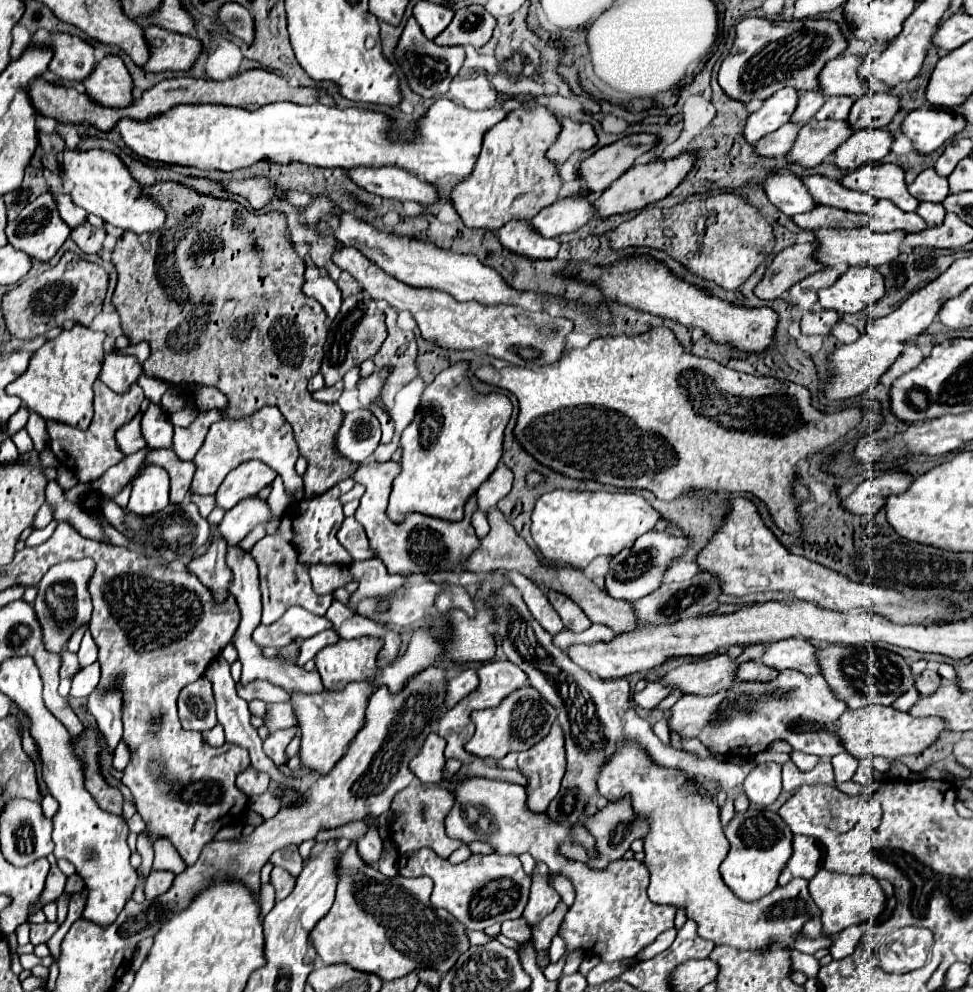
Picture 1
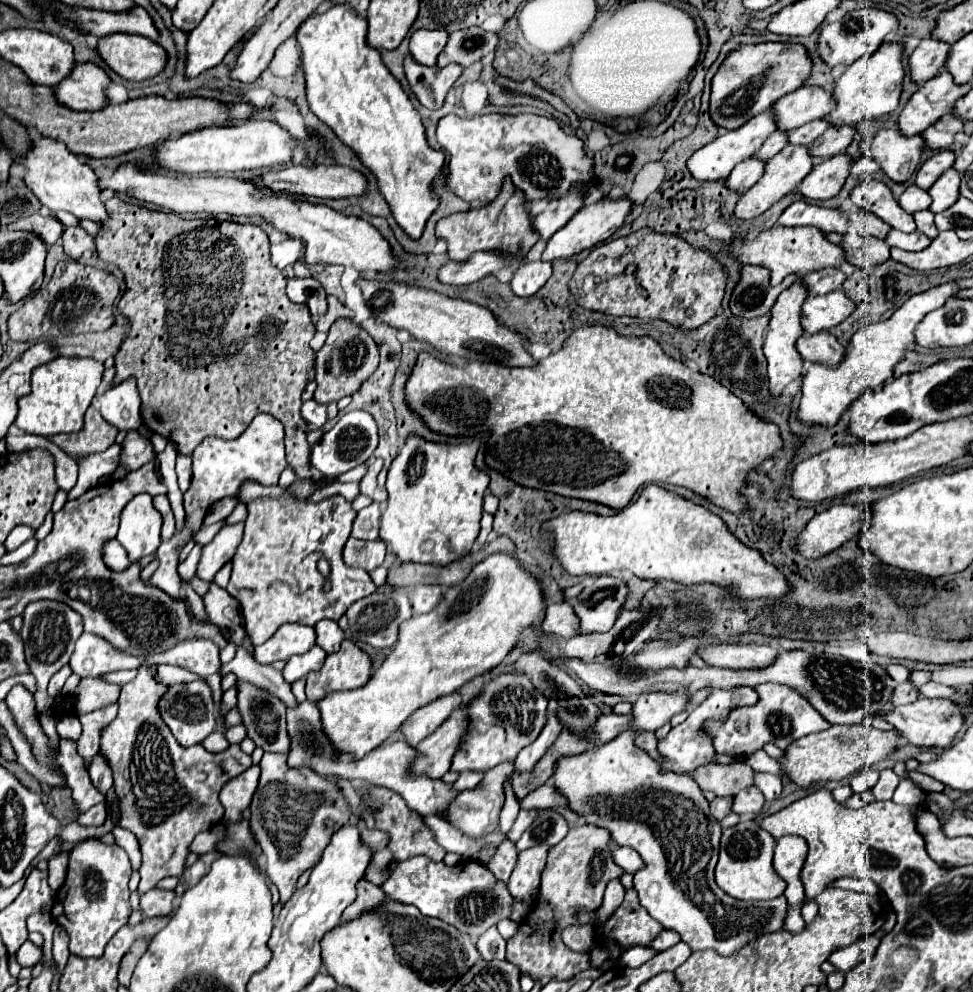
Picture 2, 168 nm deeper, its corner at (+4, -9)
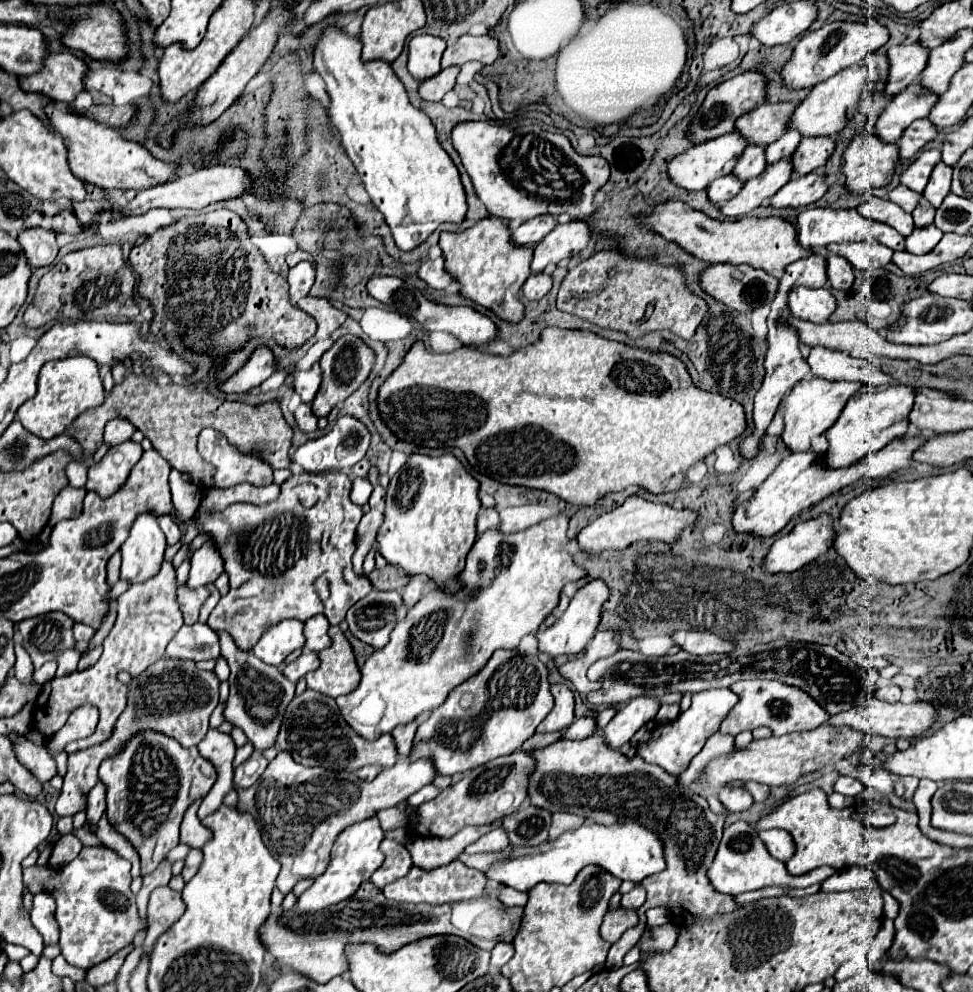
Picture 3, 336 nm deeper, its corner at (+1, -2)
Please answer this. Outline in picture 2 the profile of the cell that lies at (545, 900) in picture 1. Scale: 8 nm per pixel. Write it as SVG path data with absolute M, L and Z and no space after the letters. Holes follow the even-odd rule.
M538 844L534 848L528 848L518 854L518 862L516 862L510 882L508 882L508 890L514 894L514 898L518 898L530 906L534 904L534 900L538 896L540 874L546 864L548 850L550 850L550 846Z

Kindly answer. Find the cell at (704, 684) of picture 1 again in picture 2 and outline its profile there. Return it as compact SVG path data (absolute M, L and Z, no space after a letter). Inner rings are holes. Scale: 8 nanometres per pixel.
M640 694L632 706L632 720L628 728L636 732L654 732L662 724L666 724L674 714L684 712L686 702L688 694Z

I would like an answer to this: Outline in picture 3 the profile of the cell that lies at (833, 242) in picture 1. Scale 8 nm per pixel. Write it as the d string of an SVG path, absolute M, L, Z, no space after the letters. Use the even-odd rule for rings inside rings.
M667 201L655 207L653 215L647 219L647 225L661 233L665 239L679 243L685 251L707 263L731 263L731 265L749 265L763 269L767 273L783 271L789 263L813 255L811 249L801 247L799 233L793 223L781 217L747 217L741 221L717 221L701 211L695 211L679 201Z

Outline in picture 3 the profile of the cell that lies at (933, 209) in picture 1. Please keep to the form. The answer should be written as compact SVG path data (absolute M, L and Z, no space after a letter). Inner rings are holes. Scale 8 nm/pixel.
M921 199L919 205L915 207L915 211L911 215L915 219L915 227L927 227L927 225L933 223L935 209L931 207L931 203L927 203L927 199Z

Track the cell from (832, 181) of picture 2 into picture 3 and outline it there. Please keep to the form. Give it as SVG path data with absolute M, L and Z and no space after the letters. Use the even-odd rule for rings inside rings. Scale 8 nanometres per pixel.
M811 171L807 175L801 175L799 179L793 177L785 187L779 189L779 193L773 195L769 205L775 209L779 207L807 207L815 201L819 201L827 193L827 177Z

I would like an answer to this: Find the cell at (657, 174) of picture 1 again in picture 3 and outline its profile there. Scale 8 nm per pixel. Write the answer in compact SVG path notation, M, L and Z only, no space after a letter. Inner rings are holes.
M571 219L559 223L539 245L535 245L535 257L531 263L533 273L541 273L549 263L559 263L579 255L591 241L591 227L587 221Z

